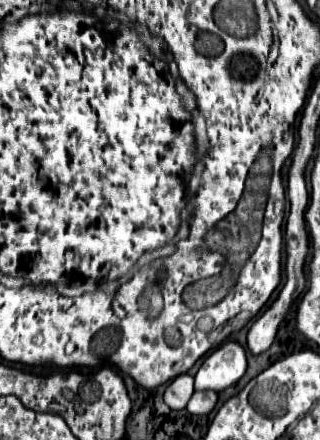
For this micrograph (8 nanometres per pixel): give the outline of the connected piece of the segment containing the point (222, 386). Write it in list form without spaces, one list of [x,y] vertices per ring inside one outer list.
[[[227,341],[207,355],[195,375],[195,389],[199,391],[225,391],[235,385],[247,369],[245,351],[237,341]]]

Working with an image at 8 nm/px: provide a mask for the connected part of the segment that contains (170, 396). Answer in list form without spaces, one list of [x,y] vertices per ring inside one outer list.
[[[179,375],[165,391],[165,403],[175,409],[175,411],[181,411],[187,407],[191,395],[193,395],[193,377],[191,375]]]

